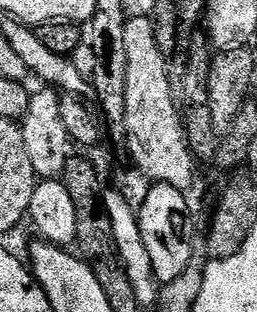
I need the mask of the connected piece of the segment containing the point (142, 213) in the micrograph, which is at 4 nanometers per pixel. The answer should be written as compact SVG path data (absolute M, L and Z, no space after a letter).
M155 182L146 200L137 208L140 233L154 266L154 277L162 285L170 285L190 267L194 259L194 215L190 212L187 192L172 184Z

